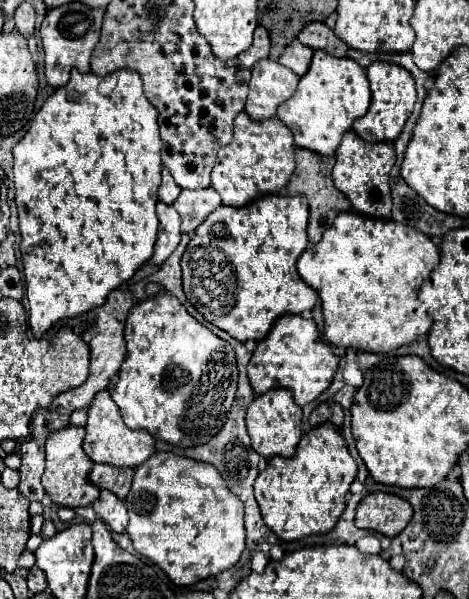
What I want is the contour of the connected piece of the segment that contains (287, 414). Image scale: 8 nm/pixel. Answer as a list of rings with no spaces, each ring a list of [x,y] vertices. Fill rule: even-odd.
[[[271,389],[265,395],[255,397],[255,401],[249,405],[249,411],[247,411],[247,433],[251,437],[253,449],[261,457],[265,459],[271,459],[275,455],[293,457],[297,443],[303,435],[301,407],[293,401],[293,393],[289,389]]]

